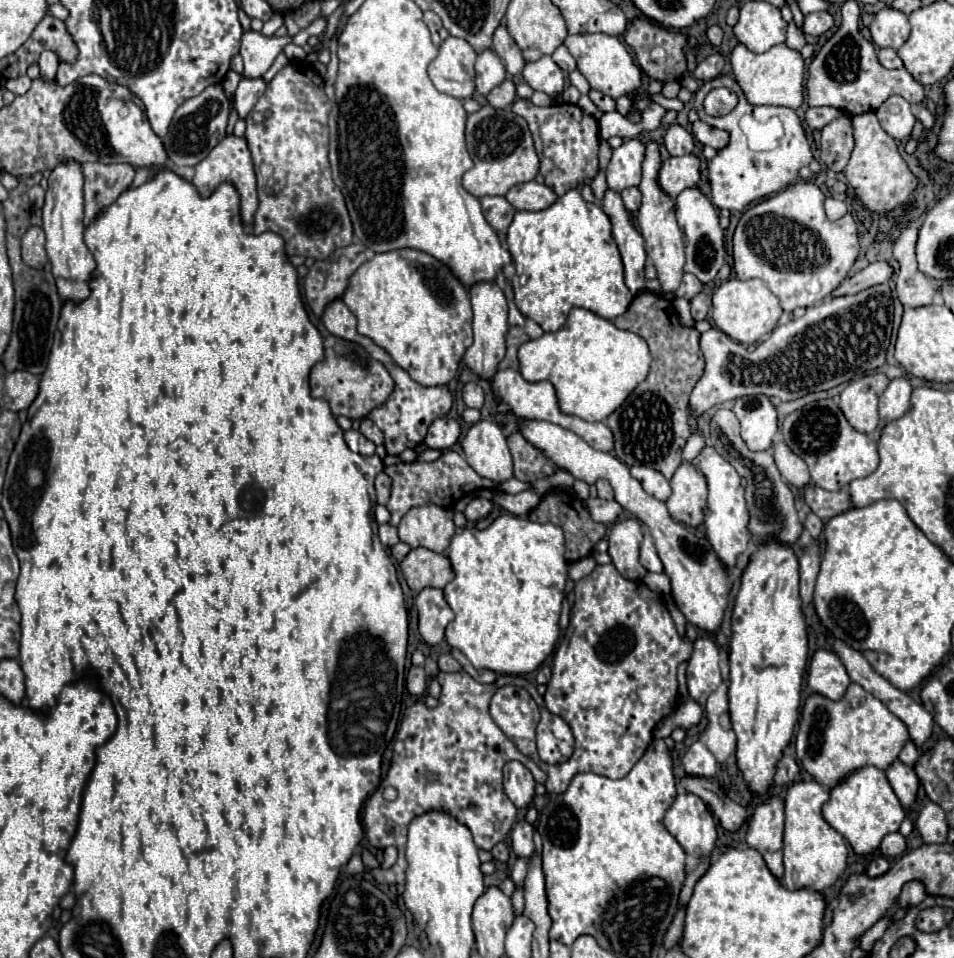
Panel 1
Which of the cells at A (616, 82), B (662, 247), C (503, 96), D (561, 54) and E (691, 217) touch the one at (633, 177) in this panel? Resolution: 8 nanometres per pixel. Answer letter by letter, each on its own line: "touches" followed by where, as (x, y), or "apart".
A: apart
B: touches (642, 164)
C: apart
D: apart
E: apart

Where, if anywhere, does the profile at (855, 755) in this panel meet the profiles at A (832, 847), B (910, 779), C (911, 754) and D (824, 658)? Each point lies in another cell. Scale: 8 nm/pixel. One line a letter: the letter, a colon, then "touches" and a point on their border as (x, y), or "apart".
A: touches (820, 784)
B: touches (891, 763)
C: touches (902, 747)
D: touches (829, 697)

